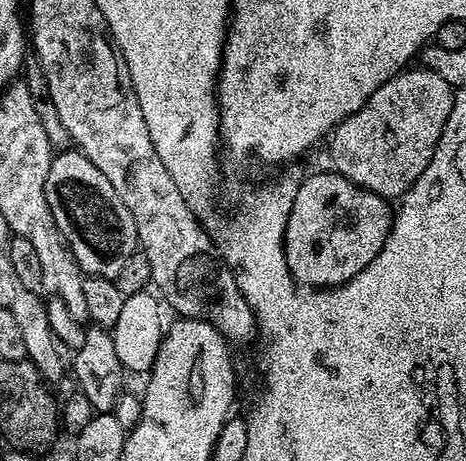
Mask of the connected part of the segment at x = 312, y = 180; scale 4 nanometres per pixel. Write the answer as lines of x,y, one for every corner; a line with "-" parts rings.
325,169
319,175
307,174
298,185
296,201
292,201
292,213
286,222
286,260
292,277
311,289
329,289
346,283
360,269
372,265
376,253
384,245
388,233
394,224
395,212
390,211
391,200
358,187
339,175
333,169

